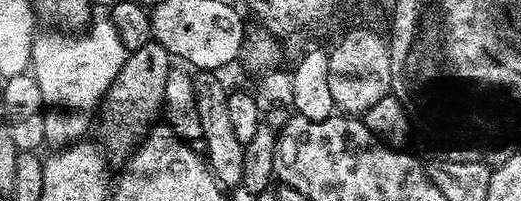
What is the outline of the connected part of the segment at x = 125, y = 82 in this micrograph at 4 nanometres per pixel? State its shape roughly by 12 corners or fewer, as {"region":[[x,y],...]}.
{"region":[[158,43],[129,52],[98,109],[102,144],[127,161],[164,107],[173,67]]}

